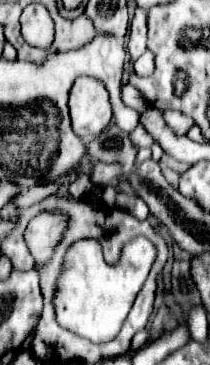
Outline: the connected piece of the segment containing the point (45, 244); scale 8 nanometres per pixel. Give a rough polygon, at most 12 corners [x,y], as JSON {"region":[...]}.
{"region":[[38,214],[26,228],[36,262],[46,262],[66,228],[64,216]]}

